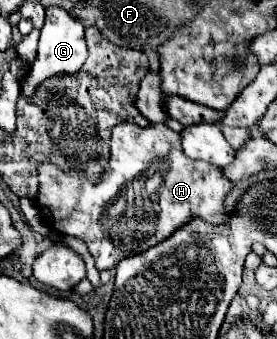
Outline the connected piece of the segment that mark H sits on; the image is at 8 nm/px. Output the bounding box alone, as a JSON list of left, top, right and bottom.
[36,122,232,270]

